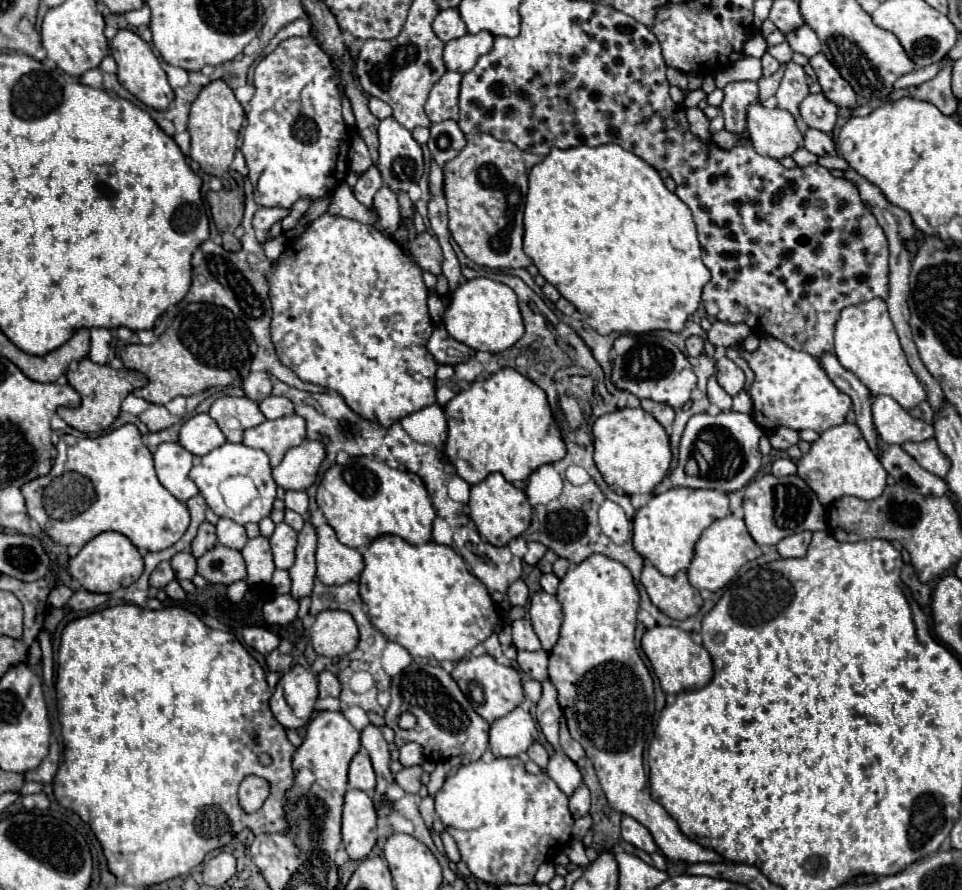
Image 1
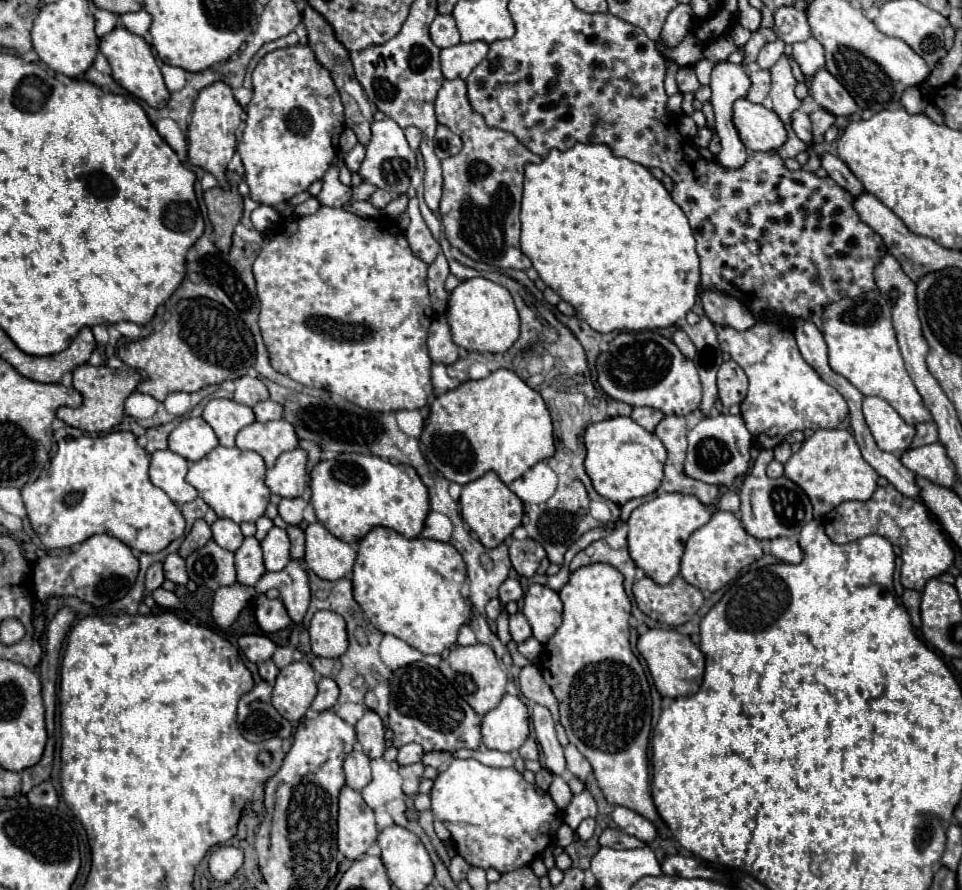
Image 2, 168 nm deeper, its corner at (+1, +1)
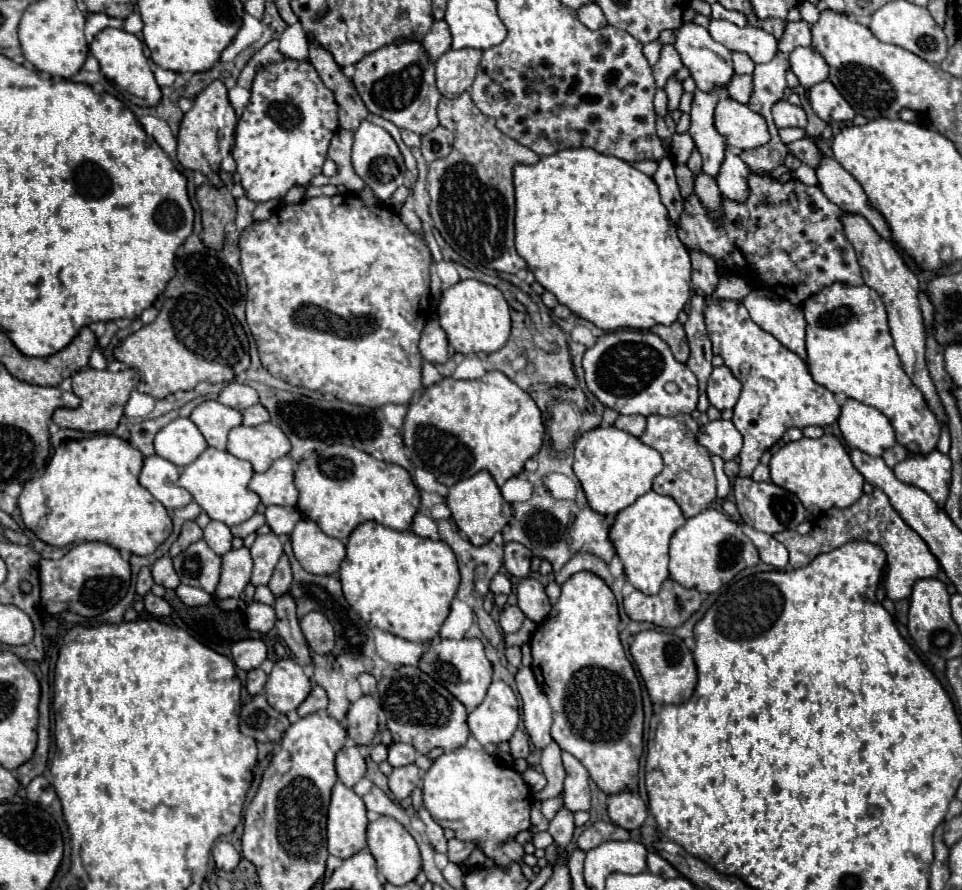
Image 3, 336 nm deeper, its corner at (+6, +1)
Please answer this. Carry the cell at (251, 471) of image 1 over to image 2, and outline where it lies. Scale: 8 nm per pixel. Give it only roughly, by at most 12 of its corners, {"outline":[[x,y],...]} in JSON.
{"outline":[[215,447],[187,481],[235,523],[257,521],[271,491],[255,451]]}

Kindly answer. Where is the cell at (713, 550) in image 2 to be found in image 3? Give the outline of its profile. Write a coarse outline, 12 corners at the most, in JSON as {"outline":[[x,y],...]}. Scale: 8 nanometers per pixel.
{"outline":[[712,507],[670,539],[670,579],[718,591],[758,561]]}

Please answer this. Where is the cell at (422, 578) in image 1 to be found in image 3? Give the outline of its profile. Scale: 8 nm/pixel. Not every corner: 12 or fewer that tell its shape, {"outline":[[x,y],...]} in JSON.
{"outline":[[366,521],[340,583],[370,627],[438,637],[460,573],[450,545]]}

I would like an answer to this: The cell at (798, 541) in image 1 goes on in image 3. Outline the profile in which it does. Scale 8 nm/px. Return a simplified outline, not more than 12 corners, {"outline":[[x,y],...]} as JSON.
{"outline":[[776,539],[760,549],[762,563],[780,571],[788,567],[788,551]]}

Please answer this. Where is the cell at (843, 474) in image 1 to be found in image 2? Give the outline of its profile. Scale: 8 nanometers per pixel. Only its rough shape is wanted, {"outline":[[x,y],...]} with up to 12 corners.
{"outline":[[821,429],[785,463],[815,519],[867,501],[877,471],[847,429]]}

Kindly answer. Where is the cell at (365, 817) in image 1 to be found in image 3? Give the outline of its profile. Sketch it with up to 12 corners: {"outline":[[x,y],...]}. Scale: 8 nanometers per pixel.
{"outline":[[336,781],[328,807],[328,853],[366,847],[366,807]]}

